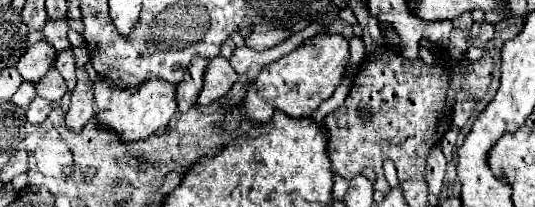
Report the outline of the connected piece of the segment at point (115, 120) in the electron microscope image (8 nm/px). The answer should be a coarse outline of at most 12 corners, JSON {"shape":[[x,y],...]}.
{"shape":[[94,82],[96,124],[122,144],[144,140],[176,114],[174,84]]}

